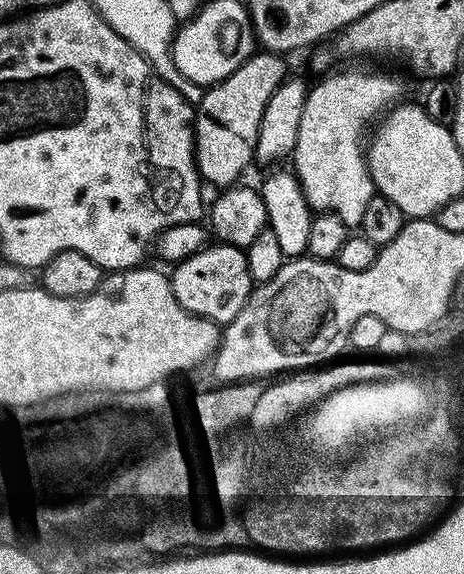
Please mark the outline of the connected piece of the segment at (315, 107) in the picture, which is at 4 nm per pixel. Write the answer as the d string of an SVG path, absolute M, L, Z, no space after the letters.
M337 71L322 75L318 79L321 81L310 87L303 118L299 121L299 138L291 157L291 171L314 213L333 212L343 218L346 228L353 230L363 222L367 202L371 202L375 194L361 135L370 131L374 123L373 112L388 113L404 97L401 95L405 88L400 78L389 72Z

